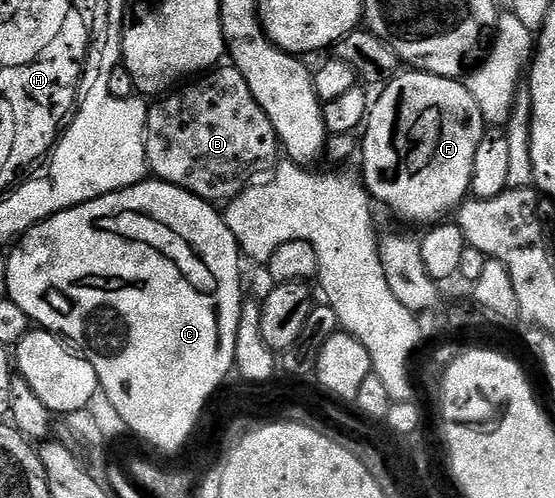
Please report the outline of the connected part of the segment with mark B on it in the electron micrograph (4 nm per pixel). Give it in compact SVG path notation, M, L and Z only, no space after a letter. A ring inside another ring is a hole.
M233 66L215 67L149 105L146 114L149 171L165 184L175 184L202 200L235 200L242 193L243 182L273 172L279 159L276 130L268 122L268 114L260 110L260 102L252 98L244 74Z

